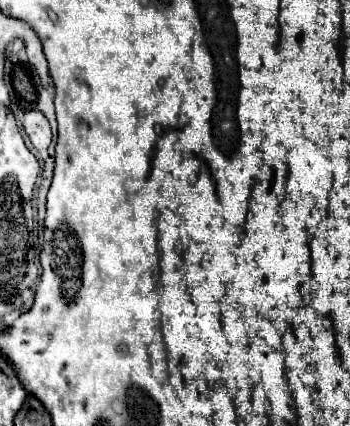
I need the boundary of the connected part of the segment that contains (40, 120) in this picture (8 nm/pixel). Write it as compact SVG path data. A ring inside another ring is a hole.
M39 110L25 112L21 124L23 124L31 144L39 152L45 152L49 148L49 144L51 144L51 128L49 128L49 120L43 116L43 112L39 112Z

